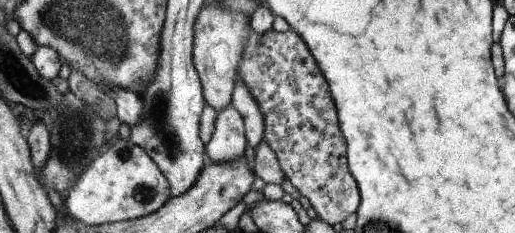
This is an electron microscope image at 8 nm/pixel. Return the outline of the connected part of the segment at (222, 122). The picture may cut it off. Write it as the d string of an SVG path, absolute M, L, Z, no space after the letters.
M228 105L218 112L212 139L205 144L208 163L238 163L246 150L246 135L242 115Z

